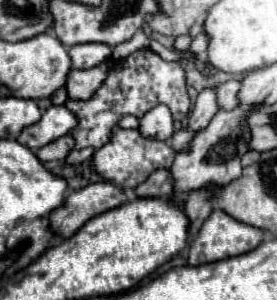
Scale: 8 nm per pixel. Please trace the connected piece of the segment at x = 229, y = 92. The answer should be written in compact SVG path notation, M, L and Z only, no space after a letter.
M228 80L224 84L218 86L218 96L216 96L216 102L218 102L218 108L222 110L234 110L240 106L240 98L238 98L238 92L240 92L240 82L238 80Z

